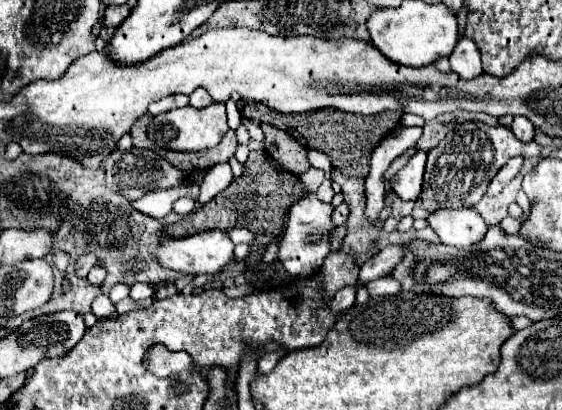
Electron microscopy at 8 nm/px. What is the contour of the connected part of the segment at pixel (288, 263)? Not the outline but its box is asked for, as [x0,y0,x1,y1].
[280,193,334,277]

